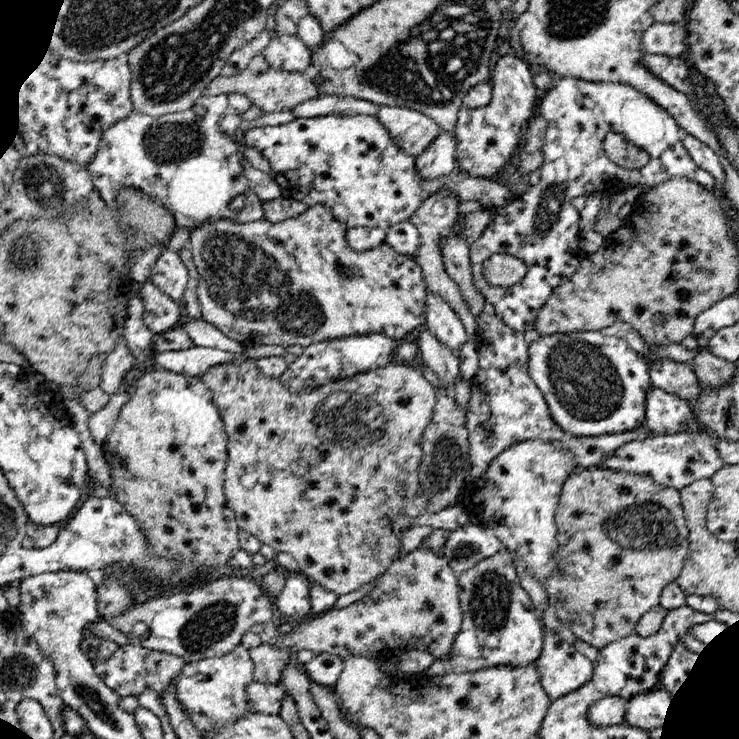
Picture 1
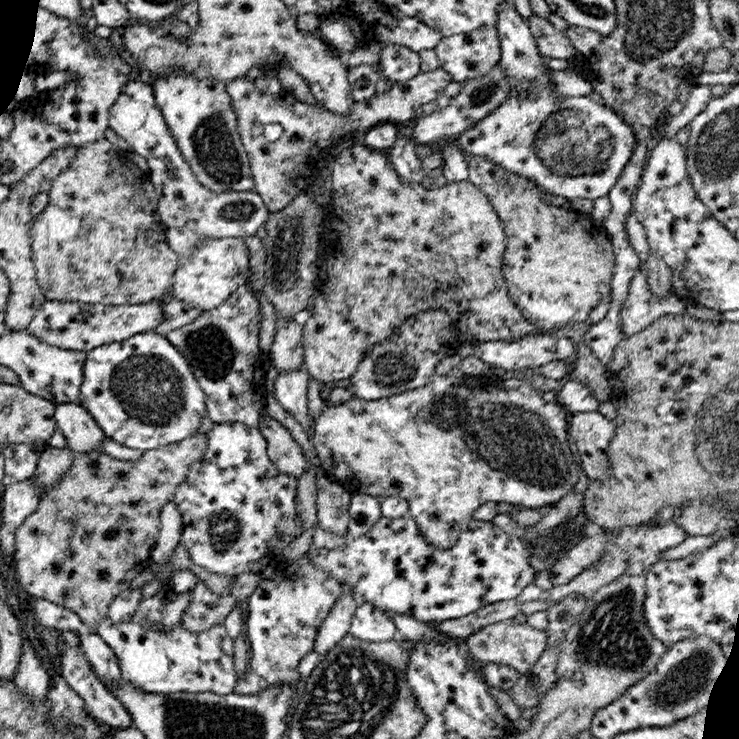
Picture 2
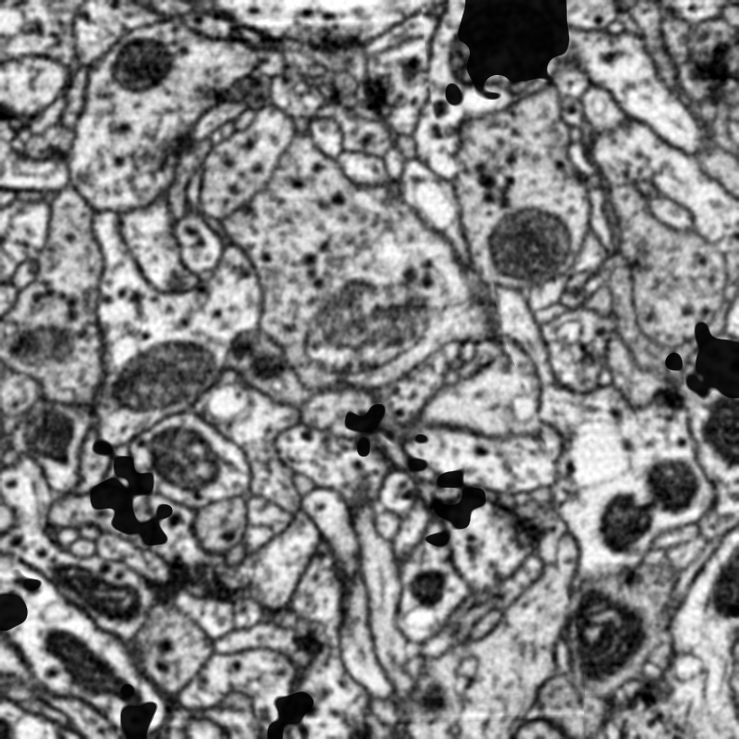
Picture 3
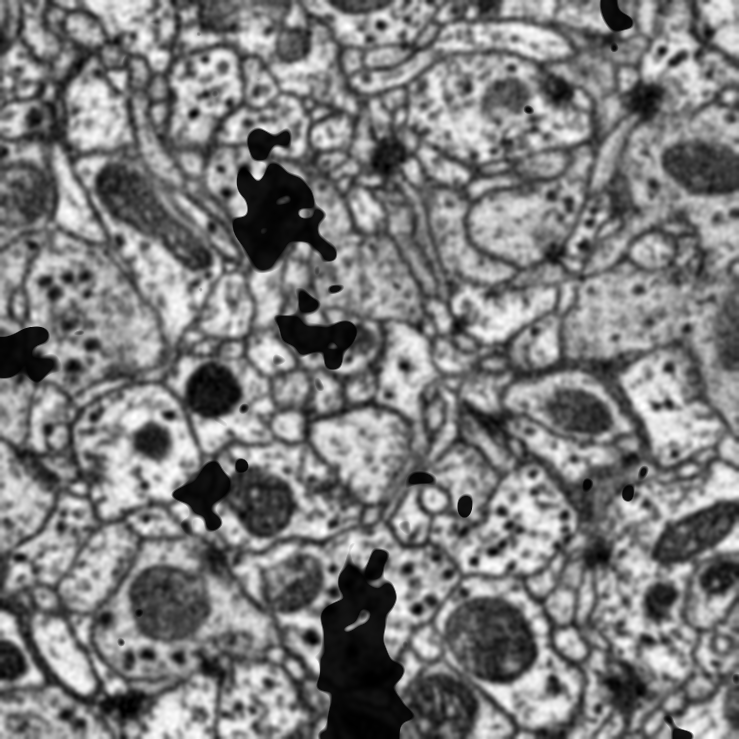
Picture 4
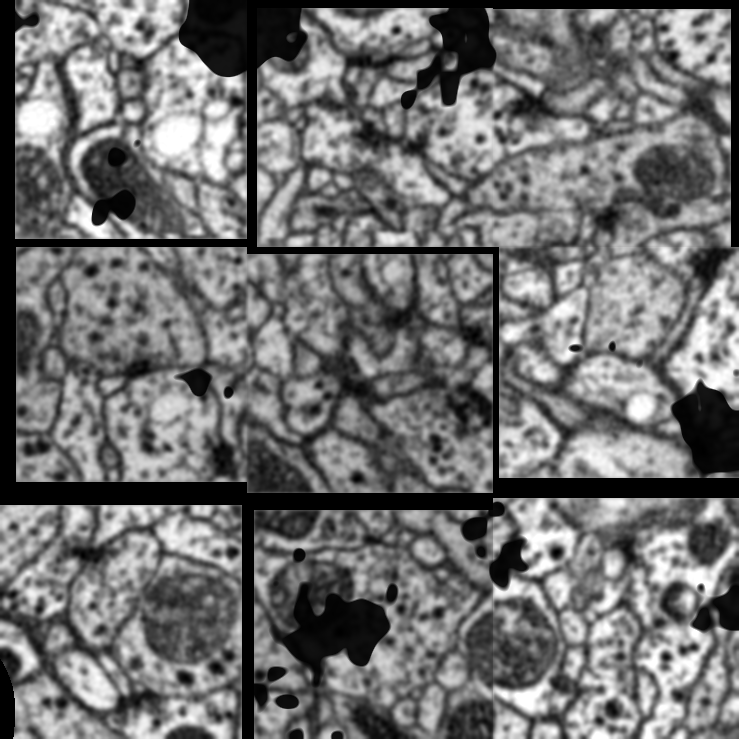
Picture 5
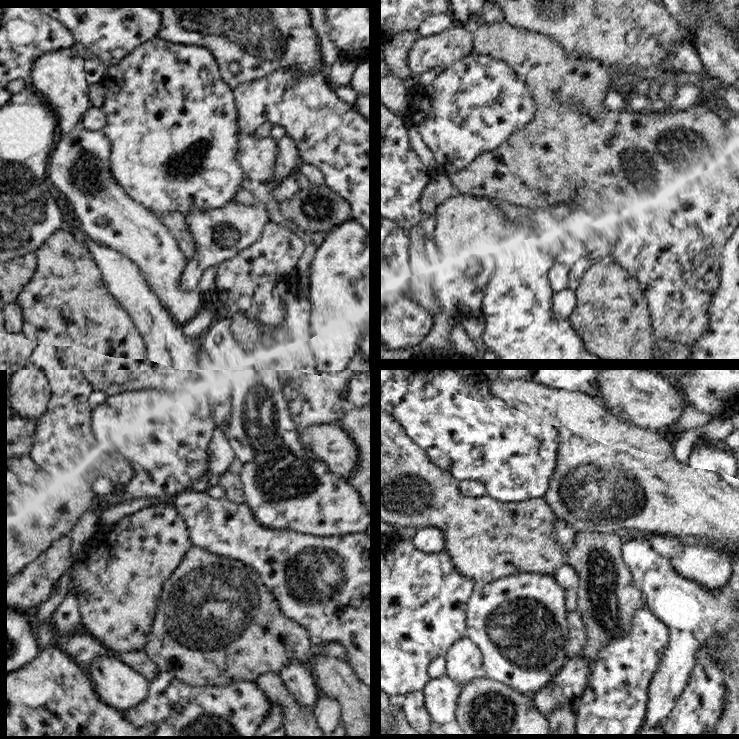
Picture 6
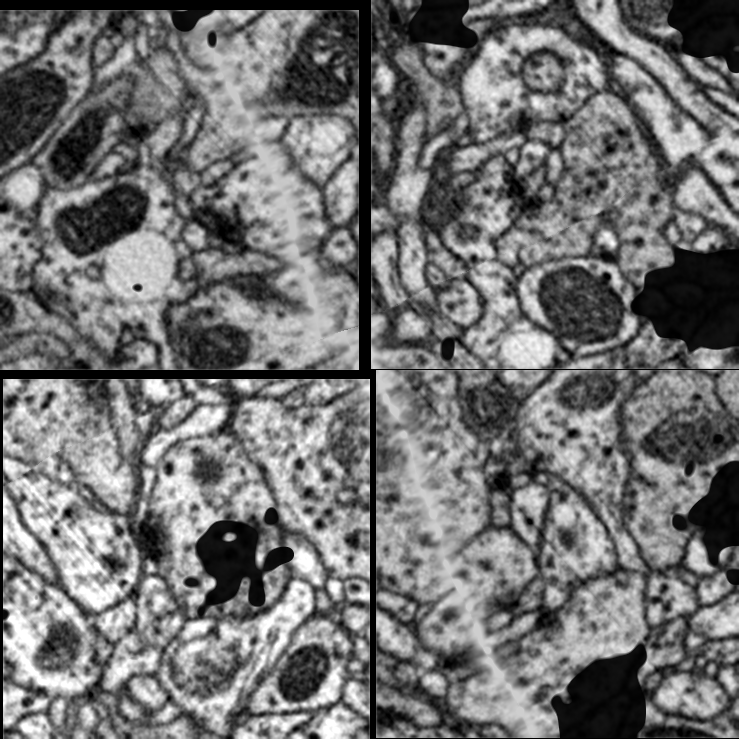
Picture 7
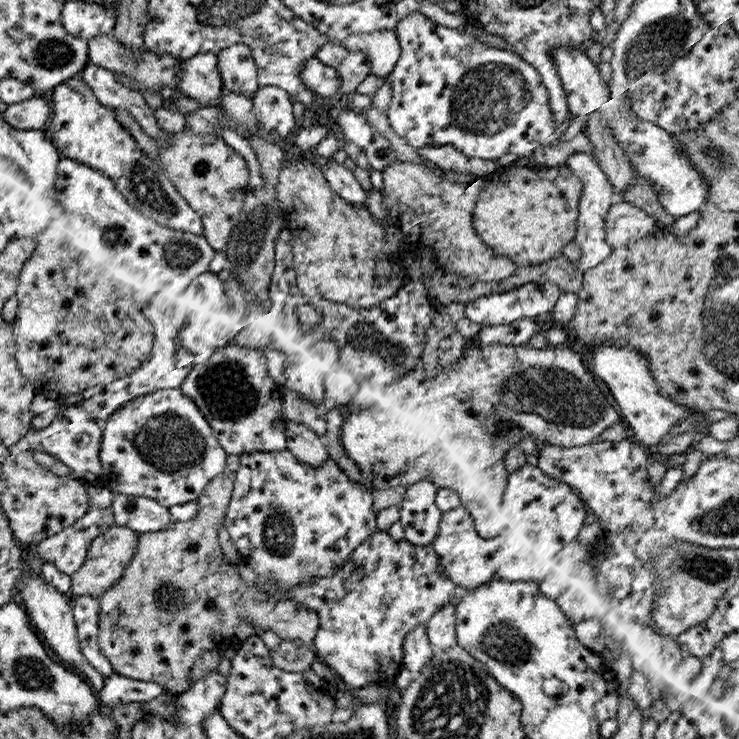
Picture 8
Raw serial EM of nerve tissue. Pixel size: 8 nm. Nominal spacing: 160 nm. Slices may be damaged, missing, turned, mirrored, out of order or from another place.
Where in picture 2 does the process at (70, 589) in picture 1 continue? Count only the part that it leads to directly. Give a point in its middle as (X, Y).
(583, 4)

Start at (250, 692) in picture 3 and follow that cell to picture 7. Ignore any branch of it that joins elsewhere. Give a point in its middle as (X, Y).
(497, 98)

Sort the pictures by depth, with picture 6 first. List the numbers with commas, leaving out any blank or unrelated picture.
6, 5, 4, 8, 2, 1, 7, 3

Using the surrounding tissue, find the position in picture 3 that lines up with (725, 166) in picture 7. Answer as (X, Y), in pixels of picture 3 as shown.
(58, 620)

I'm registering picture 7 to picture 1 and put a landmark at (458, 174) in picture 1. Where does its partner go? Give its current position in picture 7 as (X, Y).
(387, 154)

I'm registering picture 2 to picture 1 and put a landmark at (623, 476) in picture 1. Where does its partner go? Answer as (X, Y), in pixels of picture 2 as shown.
(102, 307)

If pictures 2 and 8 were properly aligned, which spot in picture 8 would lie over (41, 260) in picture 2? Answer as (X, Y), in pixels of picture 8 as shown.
(22, 359)

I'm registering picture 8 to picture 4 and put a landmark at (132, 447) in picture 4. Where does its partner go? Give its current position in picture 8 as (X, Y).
(146, 447)

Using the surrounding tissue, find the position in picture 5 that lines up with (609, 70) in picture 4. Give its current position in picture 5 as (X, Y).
(585, 80)

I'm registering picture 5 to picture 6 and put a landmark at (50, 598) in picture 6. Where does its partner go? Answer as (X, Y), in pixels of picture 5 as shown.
(33, 611)

